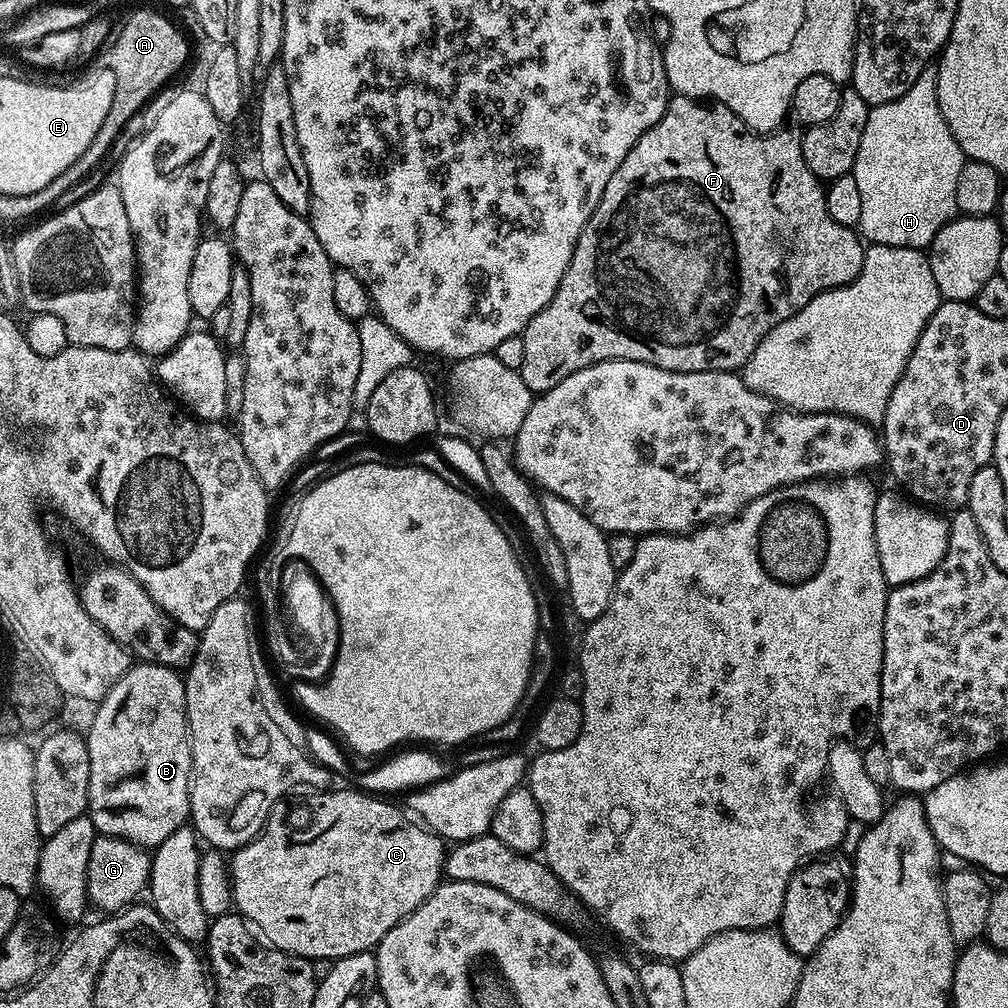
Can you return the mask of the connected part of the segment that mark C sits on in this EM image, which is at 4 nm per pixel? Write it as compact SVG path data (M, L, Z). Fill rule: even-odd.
M340 788L337 792L332 792L333 790L312 790L307 794L297 795L300 796L297 800L279 800L272 808L260 835L255 836L251 842L243 844L241 848L237 848L231 853L232 904L235 911L243 916L249 924L253 925L255 931L271 947L280 948L291 956L304 956L310 961L318 958L330 958L338 961L344 956L356 955L359 952L375 949L381 938L400 920L405 920L418 906L422 906L422 902L426 902L426 898L430 898L430 894L434 894L434 890L442 882L444 857L446 855L445 841L435 832L429 832L423 824L409 818L403 811L400 813L394 805L387 804L384 801L387 799L353 788Z

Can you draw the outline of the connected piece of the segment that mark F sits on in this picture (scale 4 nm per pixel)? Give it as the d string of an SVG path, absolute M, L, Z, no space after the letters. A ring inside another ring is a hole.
M679 94L669 99L660 121L638 138L630 154L622 158L622 166L610 174L610 182L606 182L606 190L574 246L570 266L566 266L566 274L562 274L562 282L558 282L554 298L550 298L548 305L538 310L524 328L522 335L526 346L519 373L532 393L550 390L558 386L562 378L570 378L570 374L578 374L578 370L586 370L586 366L607 360L646 362L671 372L736 372L743 369L750 354L758 350L758 342L762 342L765 334L778 326L778 322L786 322L786 318L798 314L810 298L827 288L846 286L858 278L864 261L865 241L853 229L830 218L824 197L825 185L812 173L810 166L806 166L800 136L784 131L777 130L771 134L754 132L724 104L701 102Z

